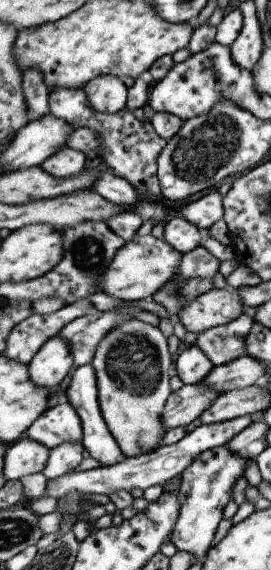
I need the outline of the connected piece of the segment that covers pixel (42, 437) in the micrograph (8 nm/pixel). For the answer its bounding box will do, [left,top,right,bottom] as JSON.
[25,399,83,451]

